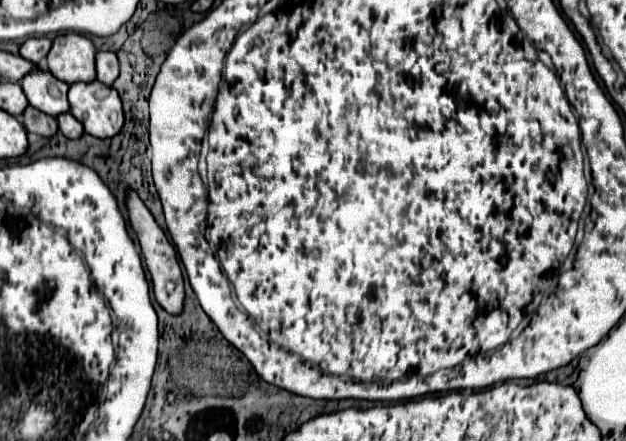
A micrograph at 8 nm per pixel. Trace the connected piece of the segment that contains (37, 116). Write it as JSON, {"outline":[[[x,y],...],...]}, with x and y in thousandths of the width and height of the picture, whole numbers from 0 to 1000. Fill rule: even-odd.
{"outline":[[[48,238],[32,261],[32,274],[35,274],[35,283],[38,283],[42,297],[51,297],[51,302],[67,306],[67,311],[83,311],[93,297],[89,265],[73,261],[73,256],[48,243]]]}

